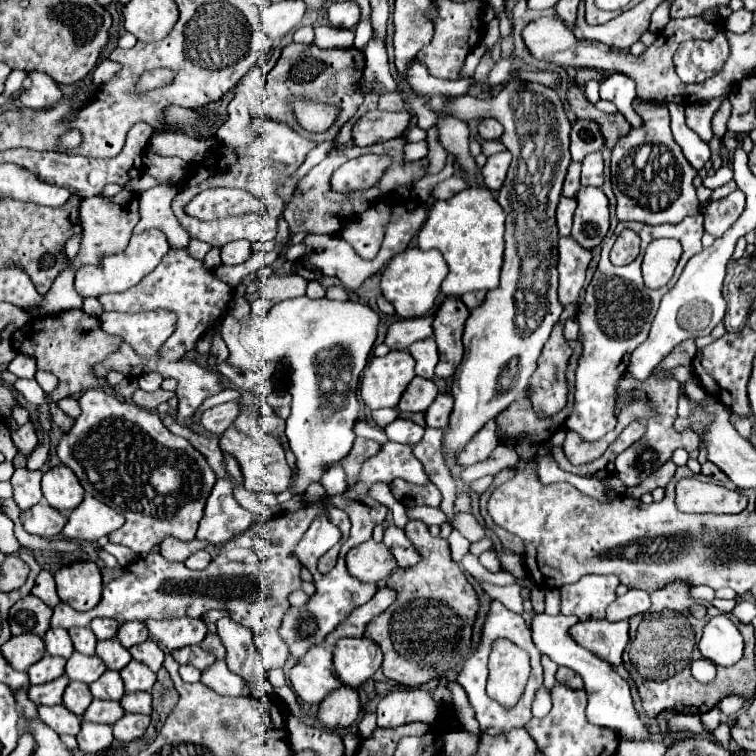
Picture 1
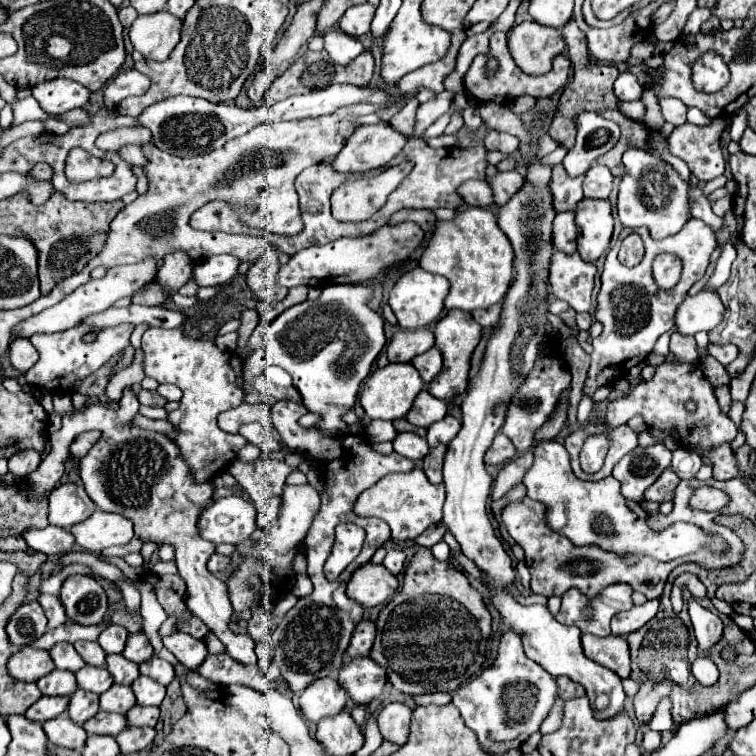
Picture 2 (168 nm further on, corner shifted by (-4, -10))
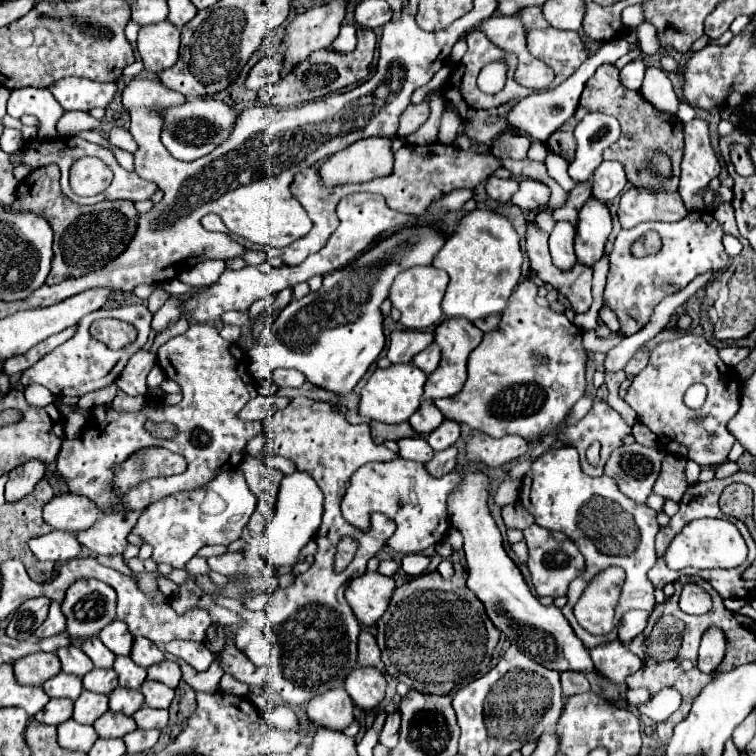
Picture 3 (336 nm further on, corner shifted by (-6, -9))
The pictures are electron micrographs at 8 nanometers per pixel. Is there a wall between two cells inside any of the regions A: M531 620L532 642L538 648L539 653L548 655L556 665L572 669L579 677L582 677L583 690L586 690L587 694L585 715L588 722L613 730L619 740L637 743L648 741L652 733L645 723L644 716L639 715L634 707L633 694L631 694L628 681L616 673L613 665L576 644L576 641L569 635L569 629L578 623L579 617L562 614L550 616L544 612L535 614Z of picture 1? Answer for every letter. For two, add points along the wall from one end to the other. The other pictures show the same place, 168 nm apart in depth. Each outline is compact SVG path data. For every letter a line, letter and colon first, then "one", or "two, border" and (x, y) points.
A: one

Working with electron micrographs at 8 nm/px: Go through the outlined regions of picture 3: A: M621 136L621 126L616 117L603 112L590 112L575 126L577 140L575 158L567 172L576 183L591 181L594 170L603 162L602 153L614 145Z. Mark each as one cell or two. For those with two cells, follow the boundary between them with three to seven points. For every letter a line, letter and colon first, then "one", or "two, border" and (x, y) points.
A: one

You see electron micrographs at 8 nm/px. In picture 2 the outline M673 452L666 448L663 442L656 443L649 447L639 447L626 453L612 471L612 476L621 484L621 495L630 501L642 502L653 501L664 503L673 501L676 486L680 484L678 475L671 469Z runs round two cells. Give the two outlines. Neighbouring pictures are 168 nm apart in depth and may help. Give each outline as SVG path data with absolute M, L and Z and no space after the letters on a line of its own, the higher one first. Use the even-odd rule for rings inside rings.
M663 442L639 447L626 453L612 471L621 484L621 495L630 501L643 501L646 489L657 482L661 473L671 467L673 452Z
M668 467L661 473L657 482L652 483L649 489L646 489L643 500L664 503L665 501L673 501L676 486L680 484L678 475L675 475L671 467Z

